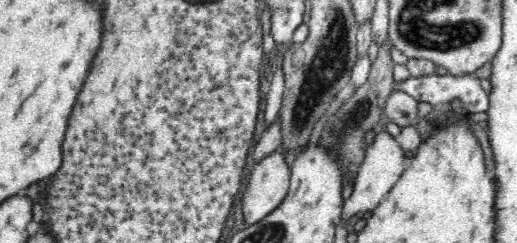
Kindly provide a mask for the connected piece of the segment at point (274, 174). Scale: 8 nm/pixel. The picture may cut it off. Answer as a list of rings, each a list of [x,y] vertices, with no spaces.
[[[279,151],[255,163],[243,192],[245,227],[263,221],[284,202],[290,187],[289,167]]]

